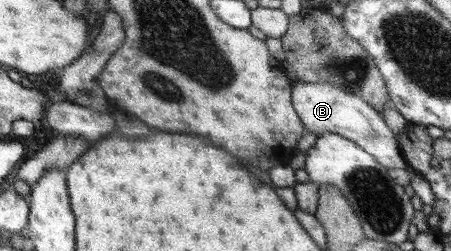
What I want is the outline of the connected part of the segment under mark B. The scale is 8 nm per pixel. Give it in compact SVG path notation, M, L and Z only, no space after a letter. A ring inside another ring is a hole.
M321 81L321 83L295 83L293 87L293 107L302 118L308 132L320 136L325 132L342 134L362 146L387 169L407 169L407 160L403 157L395 134L385 122L381 112L373 109L363 97L343 91L341 87Z

